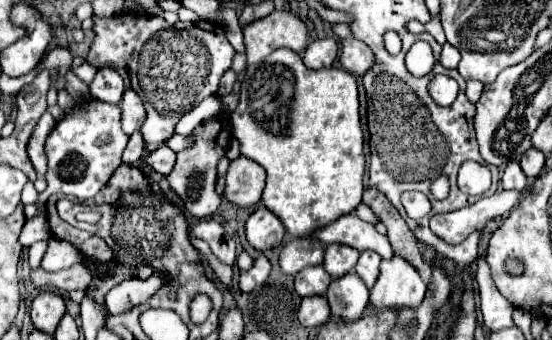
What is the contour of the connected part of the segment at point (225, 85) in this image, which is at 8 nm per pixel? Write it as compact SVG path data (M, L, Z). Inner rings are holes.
M228 69L220 79L220 87L217 94L229 94L232 91L234 82L236 81L236 75L232 69Z

